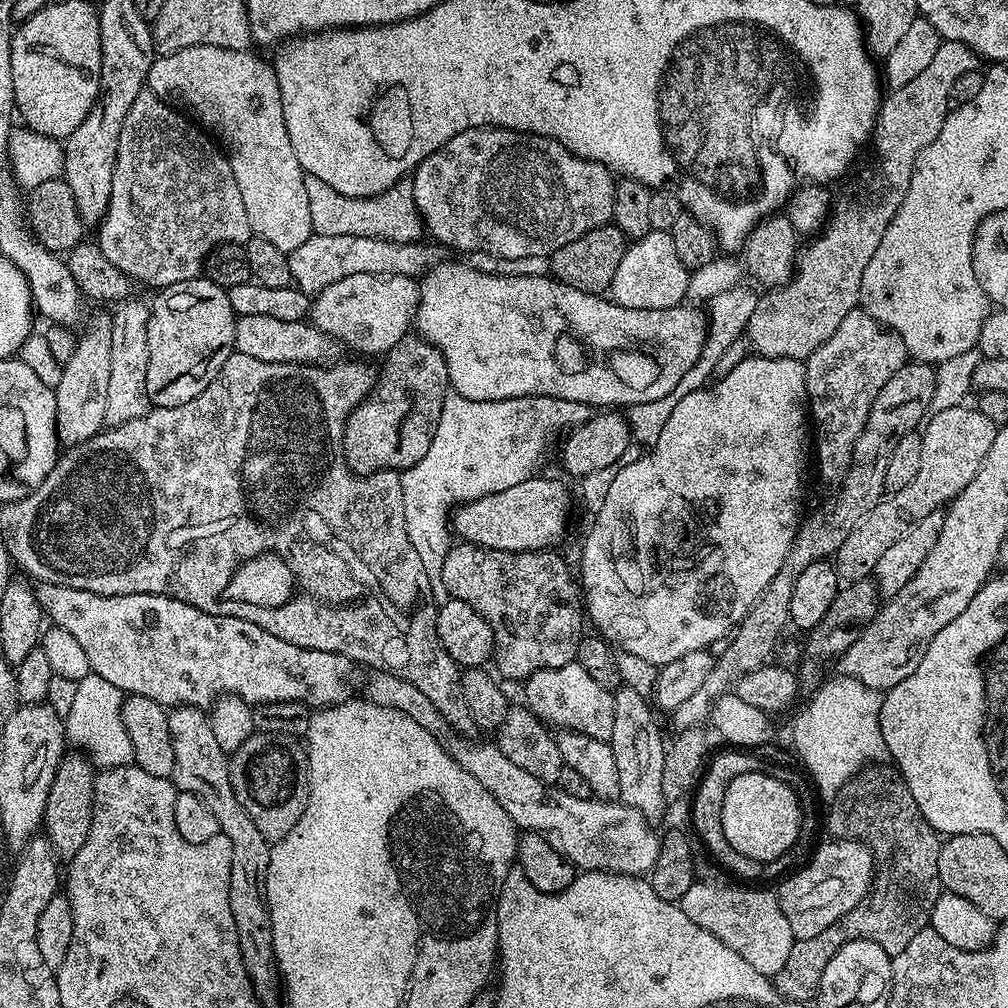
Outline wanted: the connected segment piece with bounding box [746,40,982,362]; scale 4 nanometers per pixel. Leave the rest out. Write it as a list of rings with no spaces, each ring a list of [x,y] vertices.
[[[945,40],[940,43],[938,50],[934,50],[934,58],[930,58],[930,66],[926,66],[926,70],[922,70],[922,74],[918,74],[918,78],[914,78],[911,82],[906,82],[906,86],[889,91],[883,97],[880,113],[876,116],[876,127],[870,137],[870,149],[872,148],[873,160],[841,190],[840,196],[838,192],[838,199],[833,203],[828,223],[824,225],[819,234],[813,235],[805,243],[809,243],[805,248],[803,245],[799,249],[796,267],[792,277],[788,279],[788,283],[781,286],[781,288],[765,291],[757,299],[754,306],[754,314],[750,314],[750,322],[748,323],[746,333],[748,347],[755,355],[765,356],[766,358],[790,358],[791,360],[801,362],[807,361],[808,356],[814,354],[814,350],[818,350],[818,346],[822,346],[826,342],[826,338],[830,338],[830,334],[834,334],[834,330],[838,330],[838,325],[842,323],[842,318],[846,318],[846,314],[853,312],[859,305],[860,291],[862,290],[862,274],[866,270],[866,265],[870,262],[870,258],[874,258],[874,250],[878,250],[878,242],[882,242],[882,234],[886,234],[886,226],[890,226],[894,214],[898,214],[898,206],[902,206],[902,198],[906,198],[906,190],[910,190],[910,178],[916,169],[916,158],[922,154],[922,150],[926,146],[930,146],[930,142],[934,142],[934,138],[938,138],[938,130],[942,130],[942,122],[946,122],[950,111],[950,90],[954,87],[954,82],[958,82],[958,78],[962,78],[962,74],[977,71],[981,67],[980,64],[982,64],[981,57],[977,56],[974,50],[970,50],[970,46],[966,46],[962,42]]]

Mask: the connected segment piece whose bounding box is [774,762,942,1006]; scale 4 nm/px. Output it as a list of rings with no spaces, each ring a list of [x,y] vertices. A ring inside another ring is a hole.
[[[872,762],[861,768],[839,788],[829,804],[832,805],[828,808],[827,835],[837,840],[862,840],[868,845],[873,857],[879,860],[876,874],[872,877],[872,888],[864,901],[854,906],[854,910],[847,912],[838,922],[834,922],[834,926],[822,930],[822,934],[796,940],[786,964],[776,973],[774,983],[780,995],[801,1006],[807,1005],[807,1000],[808,1003],[815,1001],[822,974],[826,974],[826,966],[830,966],[830,958],[834,958],[834,954],[838,954],[838,950],[842,950],[846,942],[869,940],[882,946],[882,950],[886,950],[890,957],[902,954],[902,950],[906,950],[906,946],[914,939],[914,934],[931,925],[934,902],[938,902],[942,891],[938,874],[941,837],[932,829],[930,822],[926,822],[922,810],[918,810],[918,802],[914,802],[914,794],[910,794],[910,786],[906,786],[906,782],[891,763]]]

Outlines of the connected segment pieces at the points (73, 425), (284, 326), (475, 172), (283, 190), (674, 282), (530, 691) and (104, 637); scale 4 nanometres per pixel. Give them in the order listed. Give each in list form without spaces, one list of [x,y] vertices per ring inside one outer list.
[[[106,311],[92,320],[88,333],[76,342],[70,362],[62,366],[62,382],[55,388],[56,439],[61,445],[73,446],[94,438],[105,427],[106,390],[110,387],[110,342],[112,317]]]
[[[250,314],[237,319],[234,330],[235,351],[250,354],[261,362],[286,362],[287,364],[318,364],[327,366],[341,359],[342,345],[310,322],[281,322],[278,318],[265,318]]]
[[[471,128],[462,130],[462,134],[454,134],[450,142],[439,145],[434,154],[430,154],[414,169],[410,176],[410,183],[413,186],[414,202],[417,212],[423,220],[423,227],[427,235],[435,243],[445,249],[457,248],[463,254],[473,252],[488,252],[497,260],[513,260],[514,258],[530,258],[531,256],[551,257],[553,252],[558,251],[566,242],[574,242],[582,234],[594,230],[598,226],[609,223],[614,210],[614,190],[616,180],[612,169],[606,165],[598,163],[597,160],[587,160],[581,156],[576,156],[566,146],[562,146],[558,141],[551,140],[548,136],[539,136],[533,132],[515,132],[509,128]]]
[[[186,46],[186,50],[166,52],[153,59],[146,88],[162,98],[162,102],[191,114],[205,129],[210,130],[222,145],[234,170],[253,233],[259,239],[278,246],[278,250],[292,253],[313,236],[310,201],[306,199],[306,174],[298,162],[298,154],[294,154],[294,146],[290,146],[290,134],[286,134],[286,118],[282,114],[282,94],[278,90],[276,69],[254,53],[252,50],[226,50],[222,46]]]
[[[650,231],[640,240],[631,241],[626,254],[622,254],[622,263],[614,273],[610,298],[634,310],[675,308],[686,297],[689,275],[689,268],[682,266],[678,254],[674,254],[671,232]]]
[[[573,662],[538,670],[528,677],[523,688],[523,703],[544,724],[556,730],[581,732],[590,734],[590,738],[611,741],[614,734],[614,695],[609,689],[598,686],[580,664]]]
[[[61,584],[35,585],[36,597],[45,617],[55,627],[66,630],[82,646],[91,675],[106,678],[128,696],[150,698],[165,706],[211,709],[221,696],[237,696],[249,706],[298,703],[309,709],[333,708],[353,699],[357,665],[350,658],[333,652],[310,650],[274,638],[270,630],[254,626],[242,618],[206,614],[194,606],[158,594],[103,596],[74,590]]]

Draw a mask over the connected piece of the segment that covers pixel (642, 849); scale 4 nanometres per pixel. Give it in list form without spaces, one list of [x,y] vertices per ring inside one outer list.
[[[376,670],[371,675],[367,699],[373,700],[378,706],[402,710],[402,714],[414,718],[422,730],[430,730],[430,734],[434,734],[436,741],[462,766],[462,770],[474,774],[474,778],[478,778],[478,782],[482,782],[482,786],[494,794],[498,806],[510,814],[517,829],[546,838],[546,842],[550,842],[550,846],[554,846],[554,850],[558,850],[558,854],[573,869],[638,877],[651,873],[652,867],[658,862],[662,836],[659,831],[656,833],[652,829],[655,827],[645,816],[638,814],[638,810],[616,800],[574,798],[574,794],[566,794],[563,788],[544,783],[534,774],[514,766],[495,743],[475,744],[475,739],[458,736],[446,718],[438,714],[434,702],[430,702],[430,698],[426,698],[418,686],[389,672]]]

